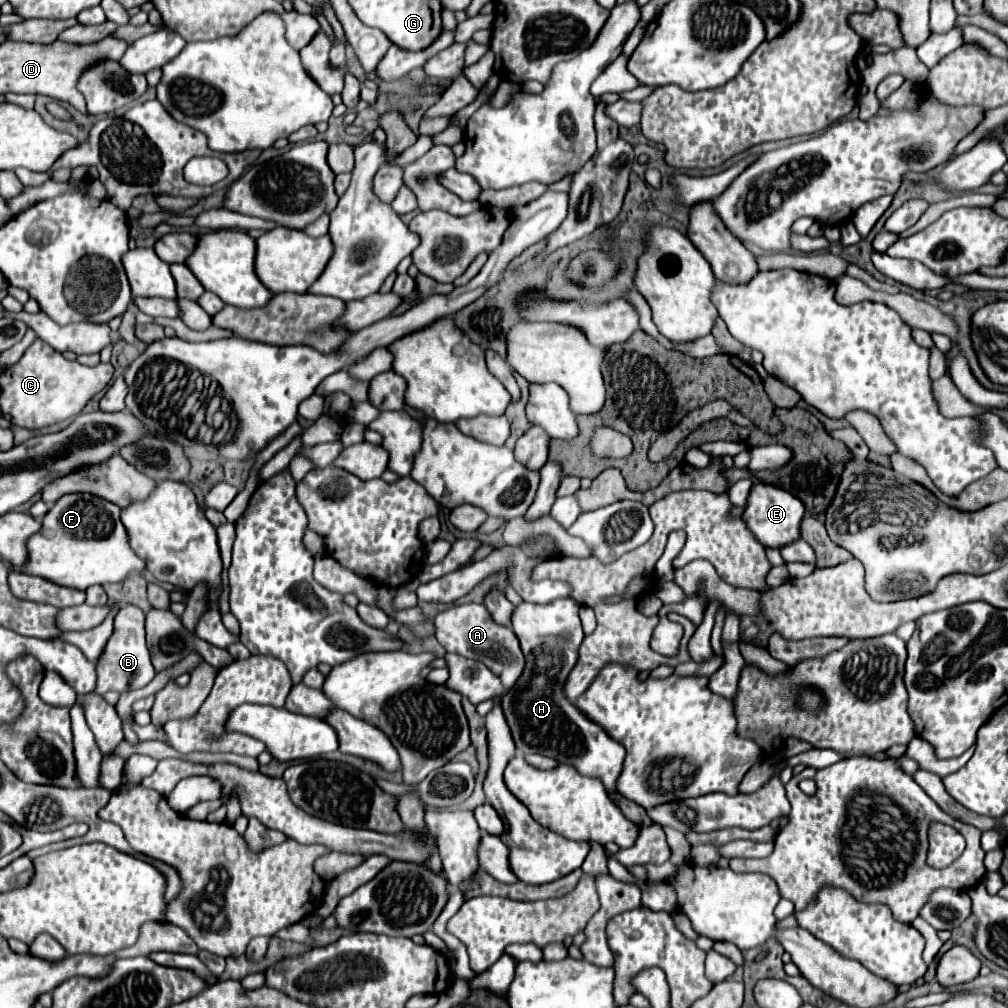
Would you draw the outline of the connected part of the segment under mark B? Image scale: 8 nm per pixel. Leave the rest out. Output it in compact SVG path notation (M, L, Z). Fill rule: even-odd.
M123 605L115 617L115 631L105 645L105 651L97 663L97 685L95 695L103 695L107 691L127 691L147 685L155 677L155 669L149 659L149 651L145 645L145 613L135 605Z

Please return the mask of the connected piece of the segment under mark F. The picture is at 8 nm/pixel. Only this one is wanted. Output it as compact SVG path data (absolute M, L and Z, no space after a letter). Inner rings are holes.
M71 493L61 497L43 517L41 531L35 533L27 543L29 563L25 565L25 569L13 569L27 575L39 575L75 589L119 583L131 573L141 575L145 571L145 561L131 549L129 535L119 519L119 513L119 505L113 505L89 493Z

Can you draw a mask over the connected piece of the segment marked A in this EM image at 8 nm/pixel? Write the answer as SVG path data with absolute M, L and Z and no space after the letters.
M479 603L455 605L447 611L437 613L433 617L433 625L435 625L435 637L445 647L447 653L459 653L463 657L483 661L501 679L505 689L509 689L521 675L521 671L525 667L525 659L523 659L515 633L509 627L497 625L491 619L485 605L479 605Z

